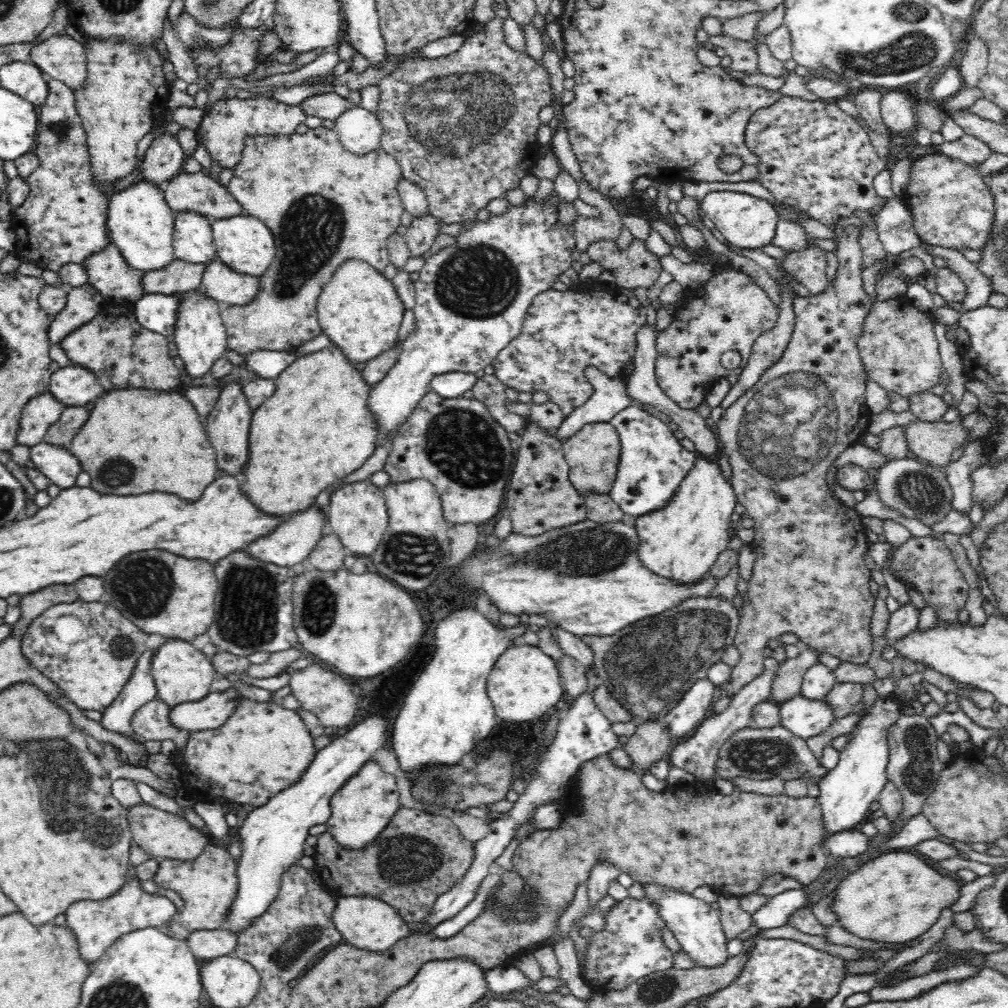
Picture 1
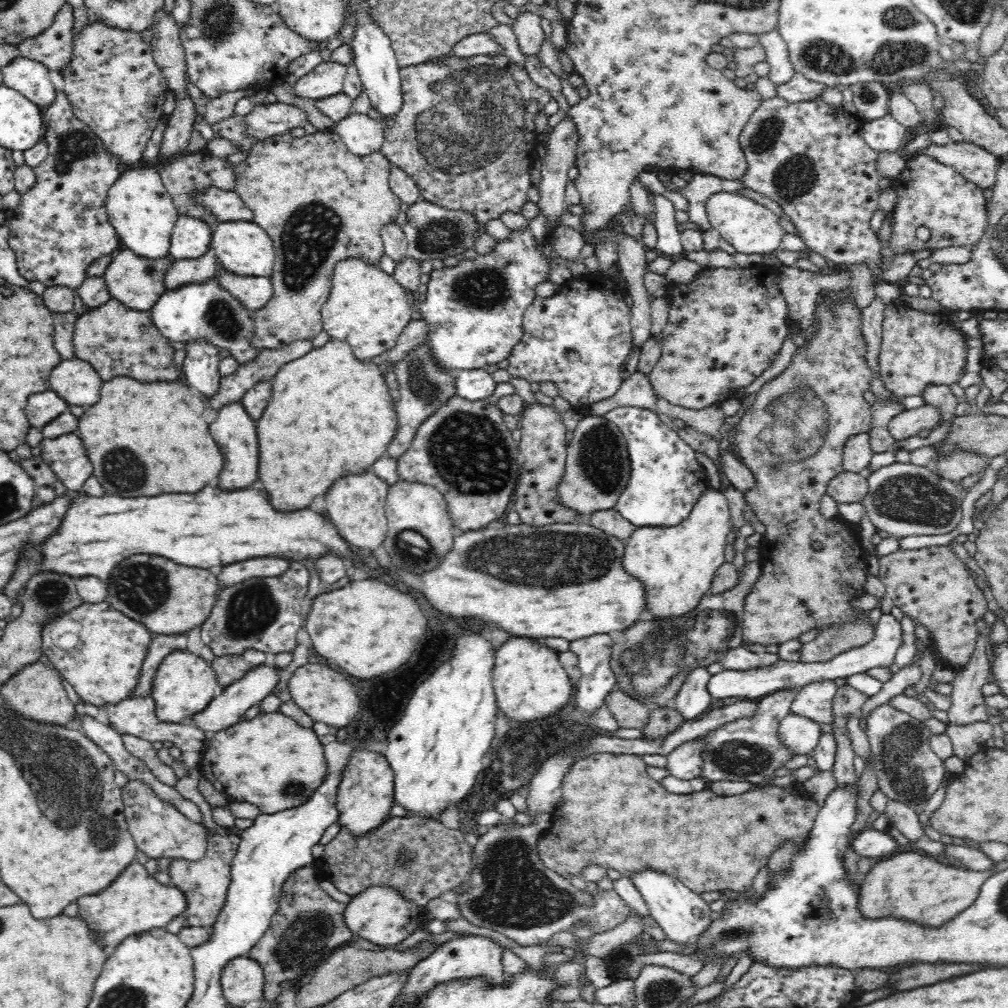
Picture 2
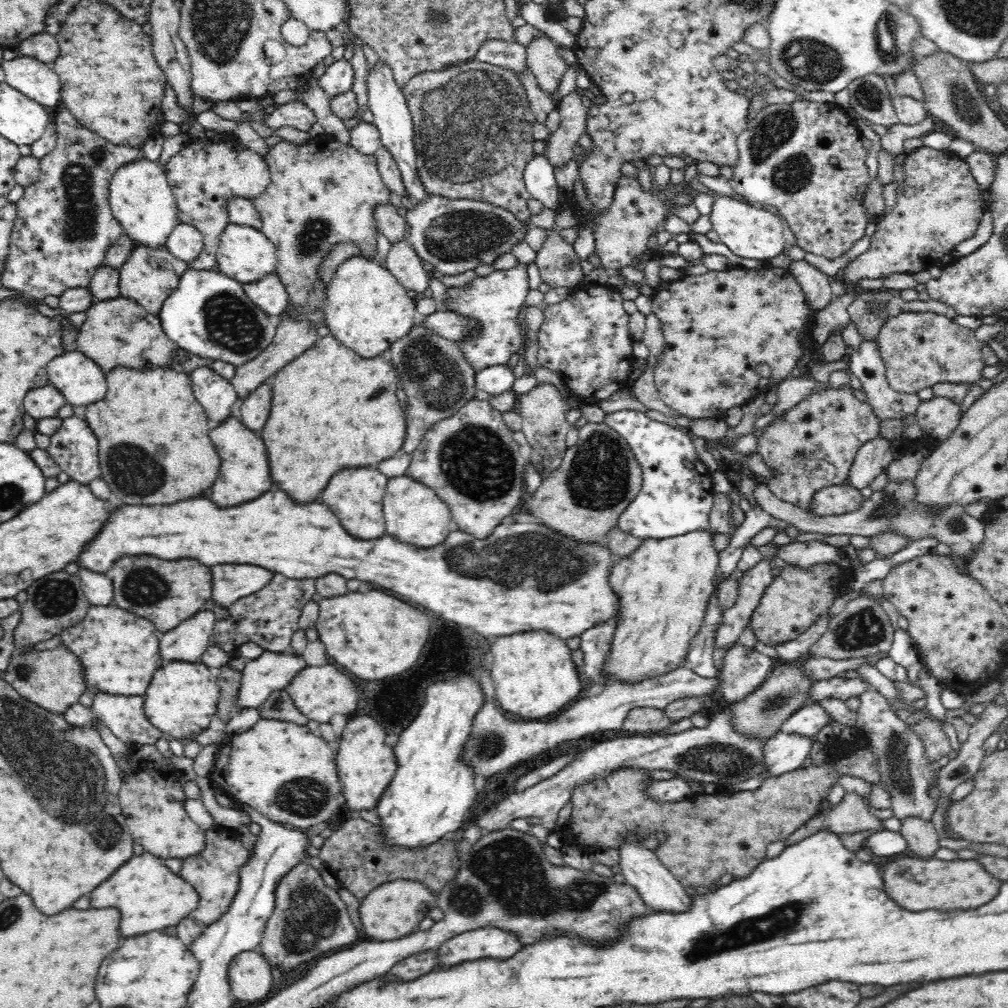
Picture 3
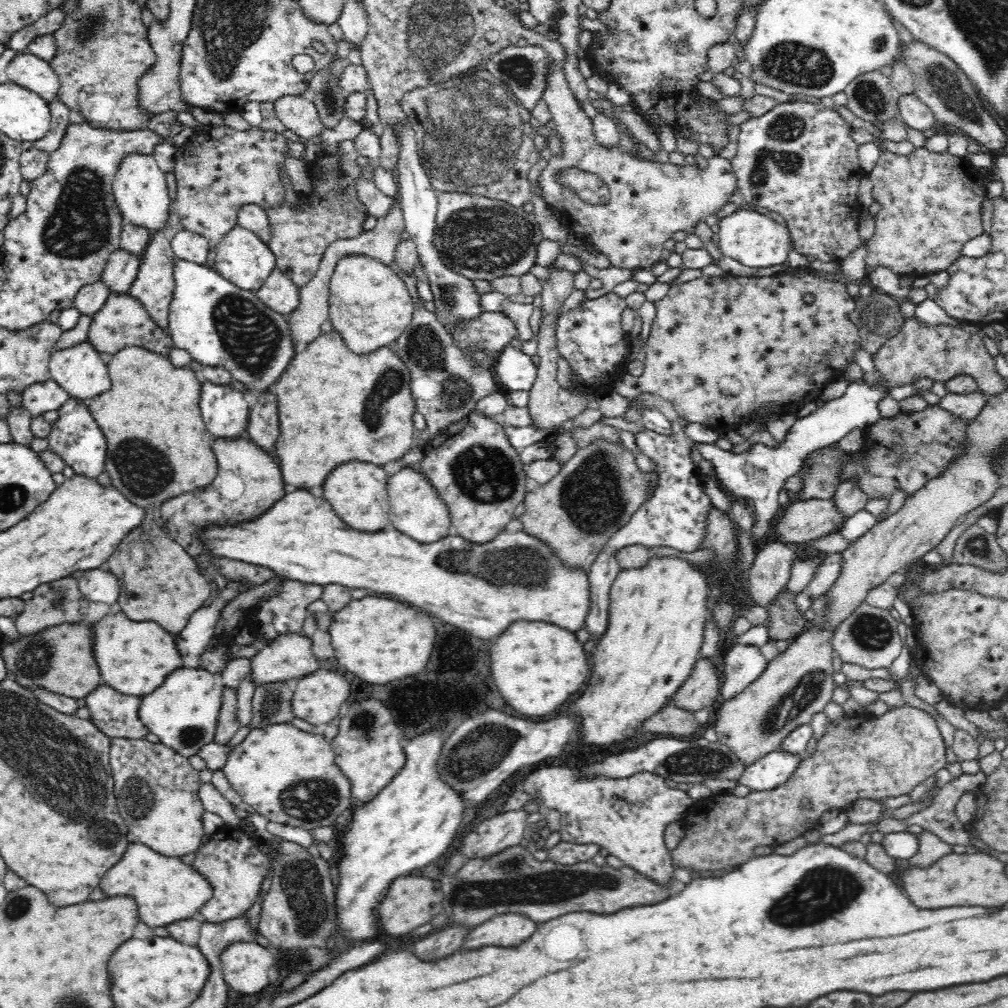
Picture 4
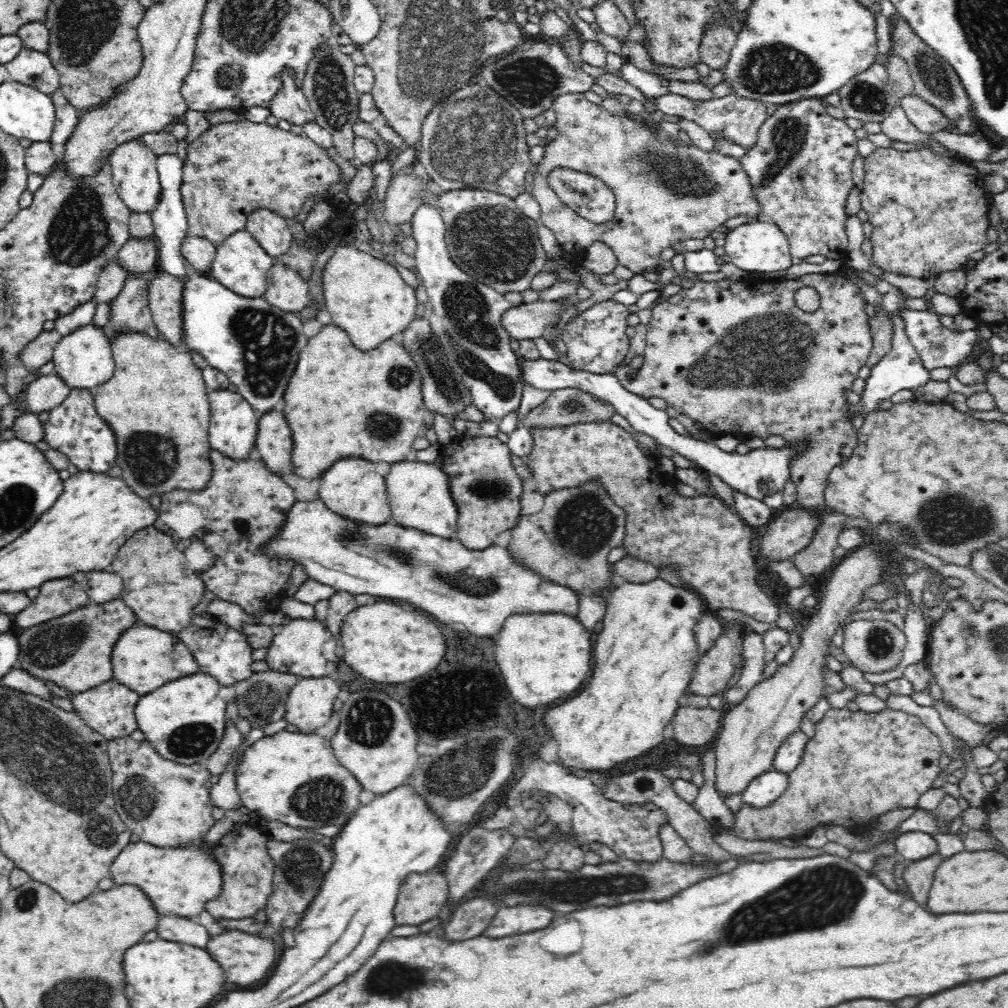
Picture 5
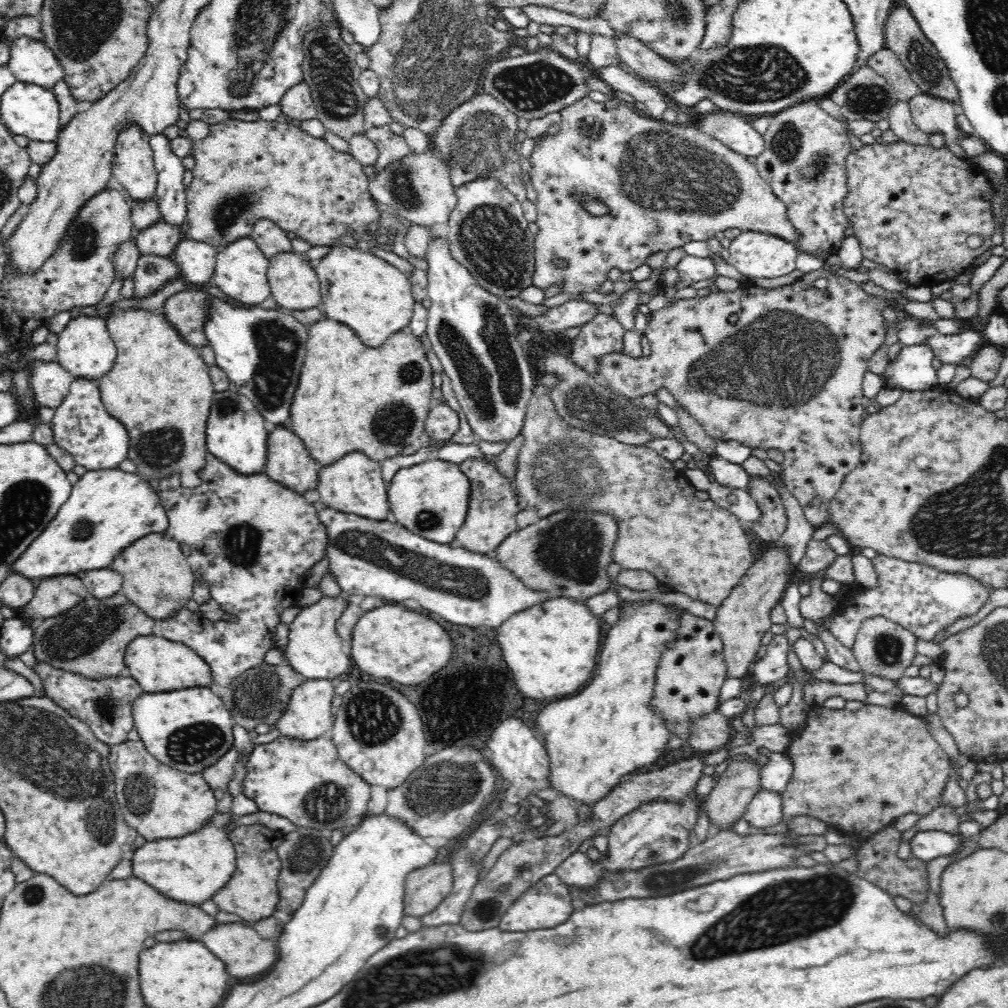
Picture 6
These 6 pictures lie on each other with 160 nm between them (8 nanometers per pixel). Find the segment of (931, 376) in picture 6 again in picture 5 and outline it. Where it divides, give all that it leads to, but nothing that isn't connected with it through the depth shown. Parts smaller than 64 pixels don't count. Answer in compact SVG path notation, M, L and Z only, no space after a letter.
M895 315L893 328L892 348L890 352L886 354L886 357L882 358L880 363L871 369L870 379L866 381L864 392L860 395L861 403L857 406L851 405L849 409L849 422L852 422L855 413L866 416L866 414L870 414L870 412L876 412L879 410L878 402L890 399L900 390L911 390L914 392L922 386L925 386L931 380L929 371L925 370L925 366L918 352L910 343L910 339L905 333L901 317Z

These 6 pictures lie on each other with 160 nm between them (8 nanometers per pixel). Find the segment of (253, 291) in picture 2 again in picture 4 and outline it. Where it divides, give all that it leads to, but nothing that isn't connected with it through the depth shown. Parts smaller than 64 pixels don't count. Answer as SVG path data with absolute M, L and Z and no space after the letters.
M274 269L255 293L266 306L287 316L300 304L299 289L288 275Z

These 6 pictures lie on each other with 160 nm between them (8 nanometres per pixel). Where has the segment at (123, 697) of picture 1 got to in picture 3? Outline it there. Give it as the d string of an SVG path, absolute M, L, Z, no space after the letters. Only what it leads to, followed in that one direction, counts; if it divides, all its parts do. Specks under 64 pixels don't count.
M209 609L194 614L175 629L160 635L158 653L162 660L196 662L208 648L214 624L213 612Z

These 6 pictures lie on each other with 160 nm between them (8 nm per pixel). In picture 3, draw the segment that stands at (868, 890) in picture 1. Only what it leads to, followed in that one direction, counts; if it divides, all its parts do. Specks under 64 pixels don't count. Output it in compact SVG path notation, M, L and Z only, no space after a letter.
M898 858L884 866L882 879L885 882L885 892L891 900L896 900L900 906L908 910L966 910L982 906L984 902L990 902L1000 892L1000 880L990 876L985 867L976 859L970 860L938 860L930 859Z

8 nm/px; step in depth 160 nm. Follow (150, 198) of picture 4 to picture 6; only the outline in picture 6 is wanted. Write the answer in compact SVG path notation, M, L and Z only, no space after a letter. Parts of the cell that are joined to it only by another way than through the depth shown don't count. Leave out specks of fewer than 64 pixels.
M128 125L119 132L113 150L112 174L134 201L147 201L157 189L150 137L138 125Z

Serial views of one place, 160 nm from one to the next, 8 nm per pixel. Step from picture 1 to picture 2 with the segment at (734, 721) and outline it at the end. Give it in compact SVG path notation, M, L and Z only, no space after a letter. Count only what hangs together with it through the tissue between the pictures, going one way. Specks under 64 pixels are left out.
M705 735L688 740L676 746L667 757L667 769L670 776L682 780L692 780L700 777L702 770L703 754L701 746L705 743Z

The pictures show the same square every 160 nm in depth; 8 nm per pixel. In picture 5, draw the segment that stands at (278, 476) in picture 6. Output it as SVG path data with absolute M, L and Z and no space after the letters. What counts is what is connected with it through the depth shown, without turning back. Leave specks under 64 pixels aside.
M282 410L269 411L258 419L258 432L256 432L256 450L260 452L261 460L274 474L284 477L295 474L292 470L292 432L282 416Z

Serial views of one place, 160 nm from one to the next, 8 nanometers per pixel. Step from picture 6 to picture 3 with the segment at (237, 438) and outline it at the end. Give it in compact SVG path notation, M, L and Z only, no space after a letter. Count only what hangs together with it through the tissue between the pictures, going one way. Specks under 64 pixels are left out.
M209 366L198 368L189 376L196 400L204 408L208 419L222 423L231 418L232 405L238 400L234 386Z

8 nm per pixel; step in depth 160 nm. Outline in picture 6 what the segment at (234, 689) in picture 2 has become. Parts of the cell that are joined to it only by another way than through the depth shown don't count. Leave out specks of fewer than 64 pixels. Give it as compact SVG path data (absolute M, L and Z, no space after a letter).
M348 594L335 597L324 595L314 604L302 607L294 622L288 626L288 641L283 648L285 662L307 679L326 679L336 682L337 677L348 670L351 656L342 653L344 644L342 644L343 639L337 634L336 622L346 610L348 602L355 600L355 597Z

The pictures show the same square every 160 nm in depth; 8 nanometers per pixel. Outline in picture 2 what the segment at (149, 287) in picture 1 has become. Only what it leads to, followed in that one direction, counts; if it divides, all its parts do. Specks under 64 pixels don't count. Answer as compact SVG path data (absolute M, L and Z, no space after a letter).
M213 249L193 260L174 260L164 274L167 289L177 289L188 283L199 283L215 278L221 267Z

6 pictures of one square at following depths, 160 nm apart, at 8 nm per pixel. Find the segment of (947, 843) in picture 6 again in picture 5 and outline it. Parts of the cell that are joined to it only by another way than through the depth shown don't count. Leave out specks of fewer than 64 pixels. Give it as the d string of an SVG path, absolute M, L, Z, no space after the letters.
M926 832L902 833L895 840L895 845L897 856L906 863L927 858L938 852L936 840Z

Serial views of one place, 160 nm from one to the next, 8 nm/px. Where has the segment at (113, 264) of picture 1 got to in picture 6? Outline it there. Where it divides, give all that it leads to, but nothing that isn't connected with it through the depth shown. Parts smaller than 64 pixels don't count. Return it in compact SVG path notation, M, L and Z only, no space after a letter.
M198 289L177 292L165 300L164 317L174 325L180 337L191 346L209 346L204 333L204 322L208 318L208 298L210 295Z

